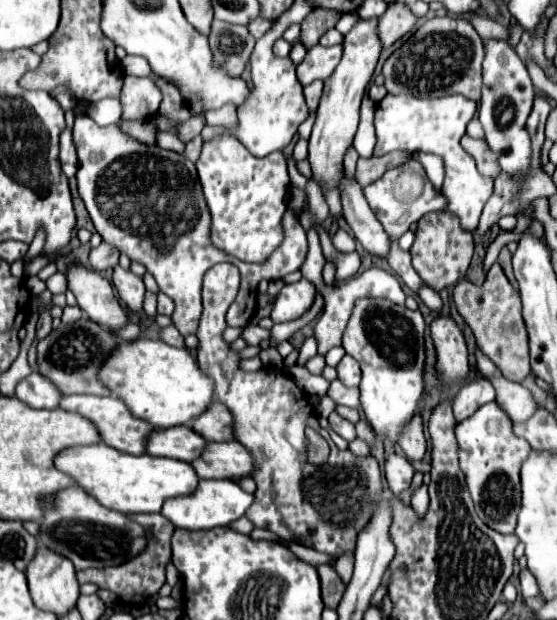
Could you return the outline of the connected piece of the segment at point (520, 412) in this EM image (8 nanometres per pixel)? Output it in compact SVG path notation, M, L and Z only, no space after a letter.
M476 350L476 366L492 382L492 386L496 390L496 404L514 422L522 422L522 420L526 420L526 418L530 418L534 414L538 402L532 396L532 392L528 388L524 388L522 384L506 380L502 376L502 372L480 350Z

